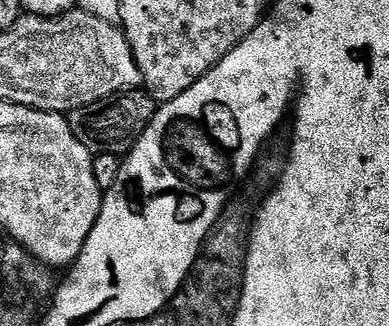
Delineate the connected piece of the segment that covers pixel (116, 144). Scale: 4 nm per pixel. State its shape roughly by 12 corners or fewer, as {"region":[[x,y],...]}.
{"region":[[134,88],[70,110],[90,154],[124,156],[158,109]]}

